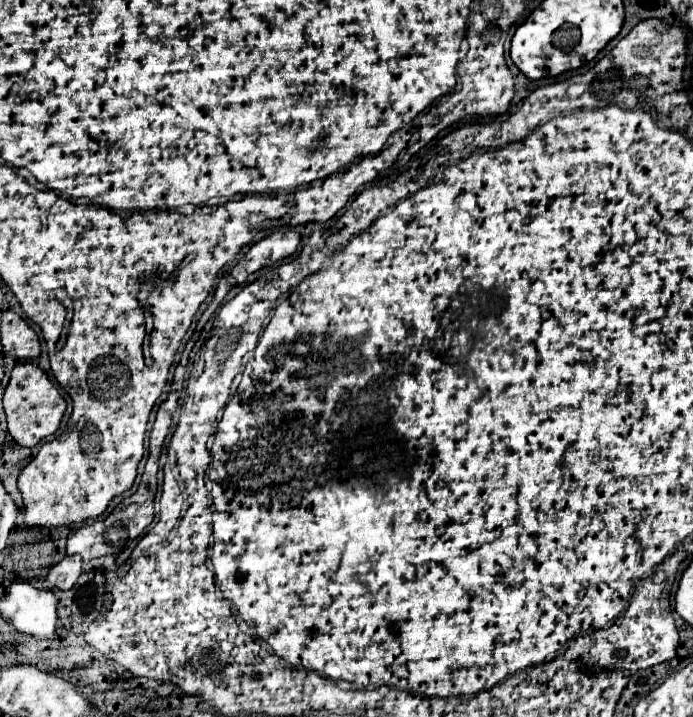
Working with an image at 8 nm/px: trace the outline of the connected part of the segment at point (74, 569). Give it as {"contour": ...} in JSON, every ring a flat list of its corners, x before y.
{"contour":[[65,555,48,573,46,580,61,590,71,589,82,572,82,559,79,555]]}

